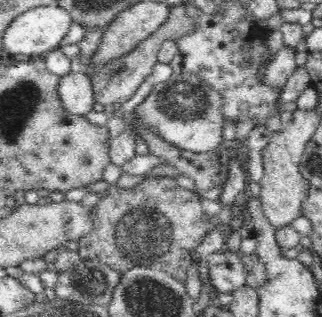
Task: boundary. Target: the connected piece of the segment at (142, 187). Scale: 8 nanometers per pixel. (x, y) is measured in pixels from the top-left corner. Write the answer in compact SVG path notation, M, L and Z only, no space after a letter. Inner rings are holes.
M147 177L143 183L132 188L120 188L112 184L103 186L104 197L91 211L97 226L91 234L79 239L79 255L83 261L96 260L106 263L122 274L132 267L147 266L167 271L180 281L186 281L188 266L193 262L192 254L202 243L210 229L217 228L219 216L204 214L199 194L178 186L172 177Z

